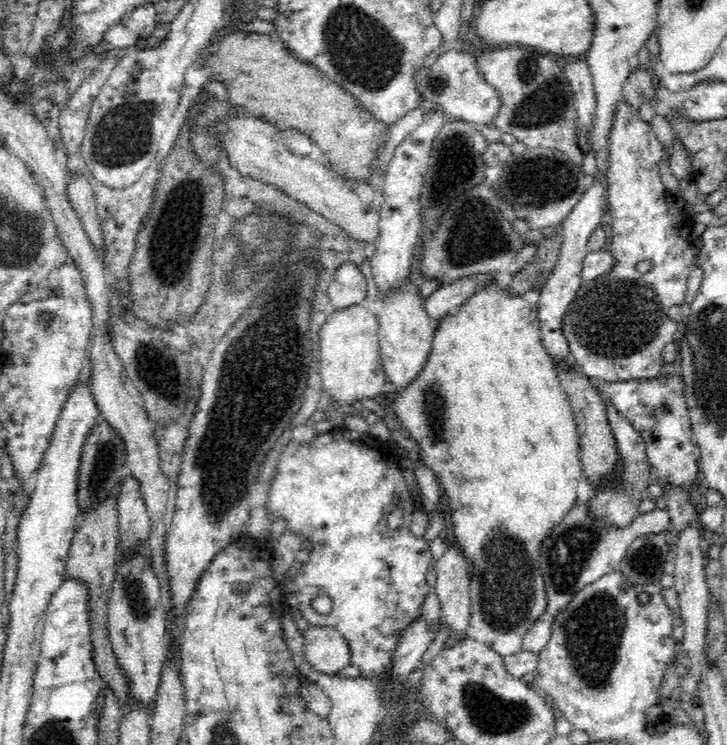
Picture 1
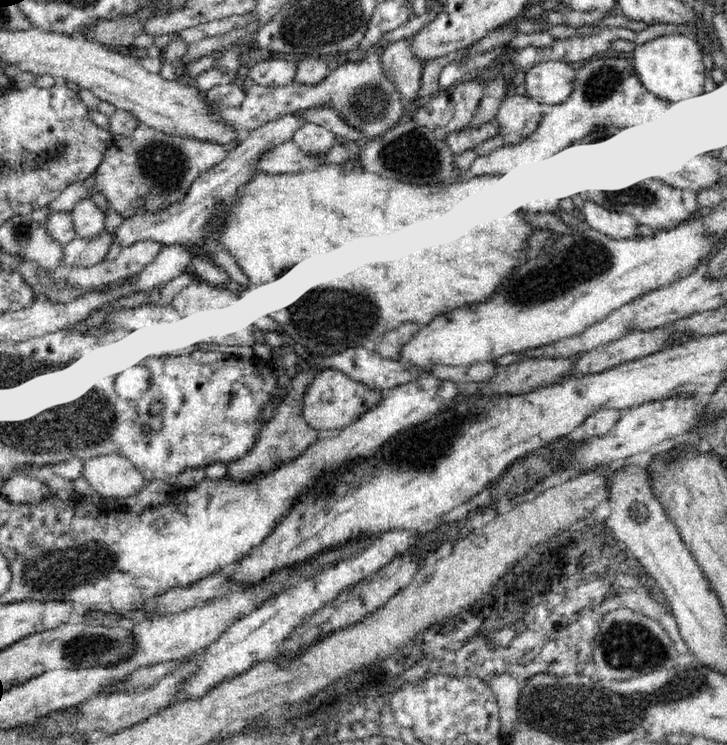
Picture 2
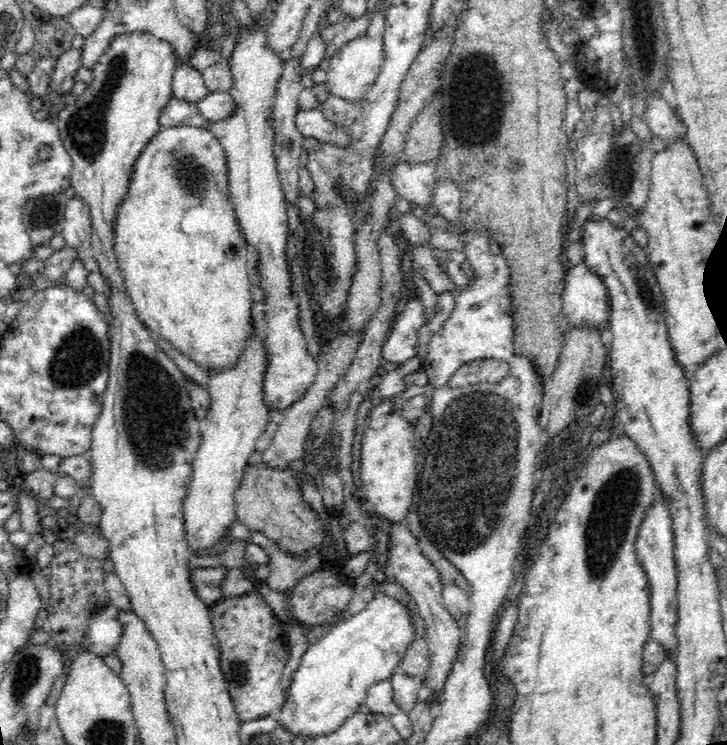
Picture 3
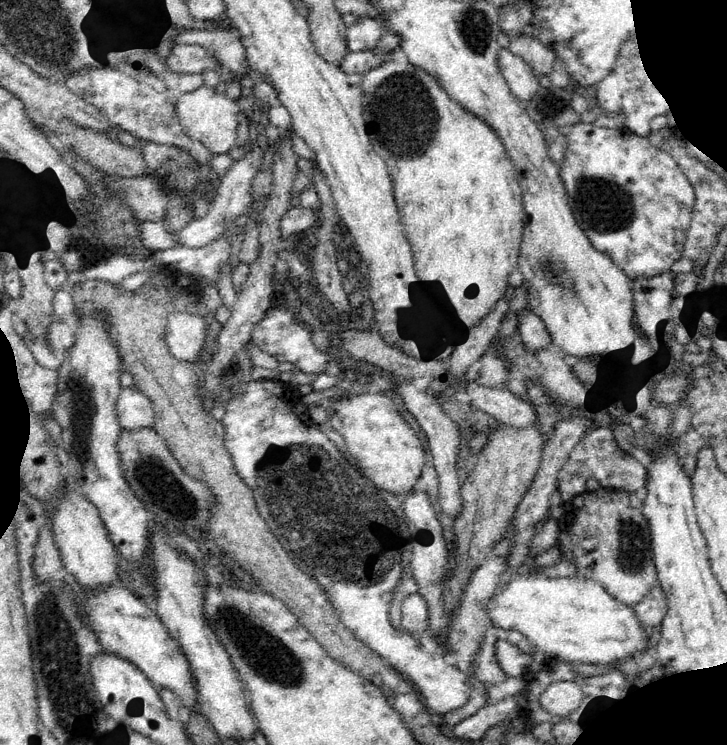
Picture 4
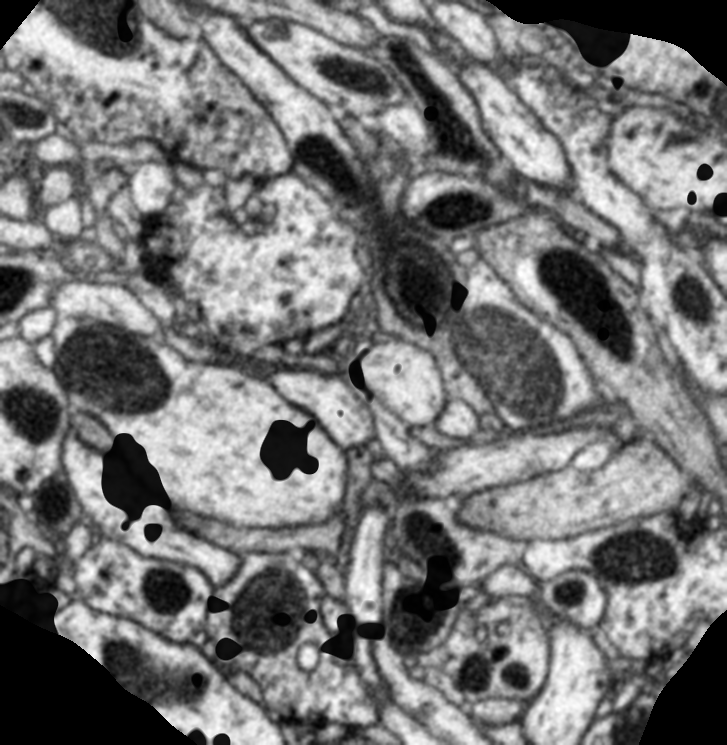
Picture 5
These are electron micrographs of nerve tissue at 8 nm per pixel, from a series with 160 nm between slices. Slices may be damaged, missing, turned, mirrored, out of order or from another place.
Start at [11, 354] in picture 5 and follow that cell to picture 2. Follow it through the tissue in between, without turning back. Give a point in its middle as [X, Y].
[13, 152]

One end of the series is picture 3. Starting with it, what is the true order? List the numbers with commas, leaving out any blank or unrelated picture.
3, 4, 5, 1, 2

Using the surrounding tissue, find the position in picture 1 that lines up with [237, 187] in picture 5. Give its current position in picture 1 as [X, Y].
[283, 583]

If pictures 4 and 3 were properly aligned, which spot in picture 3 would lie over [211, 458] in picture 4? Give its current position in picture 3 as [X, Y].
[537, 361]

